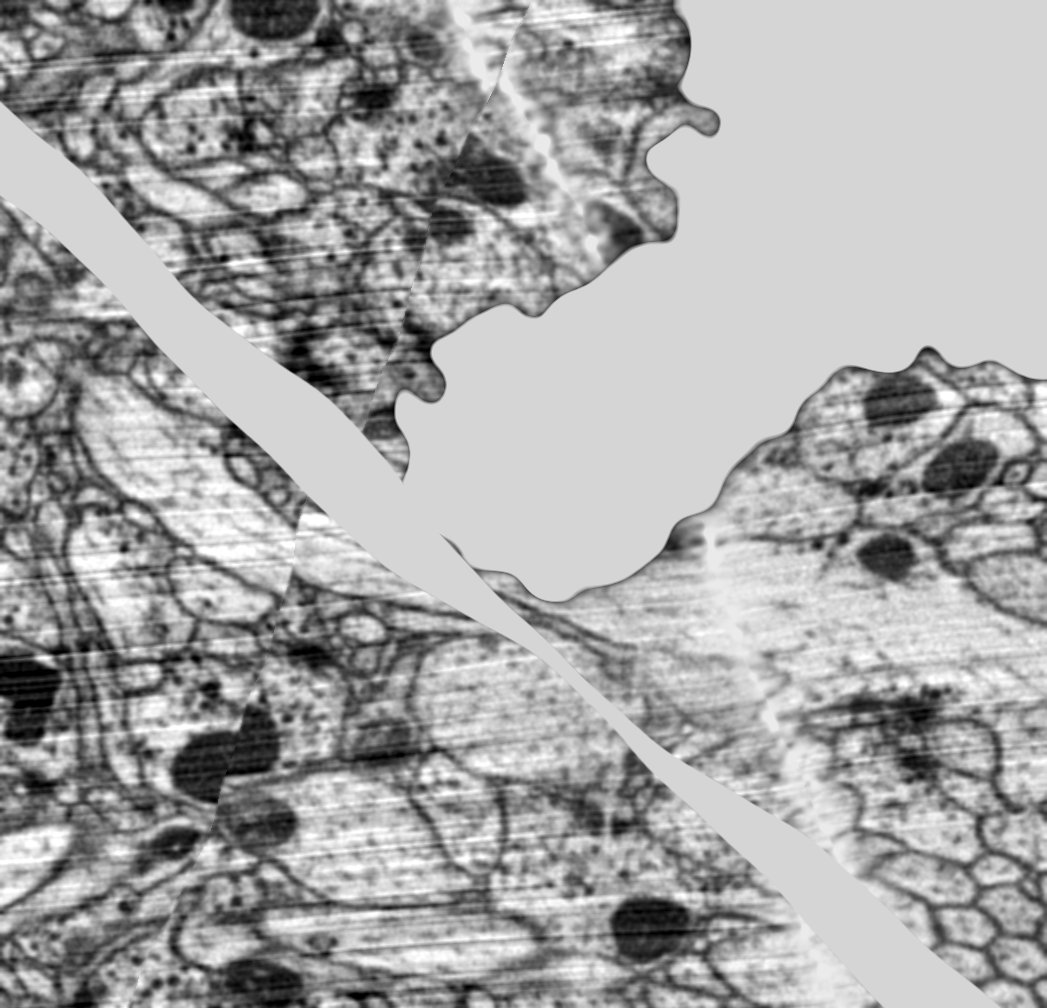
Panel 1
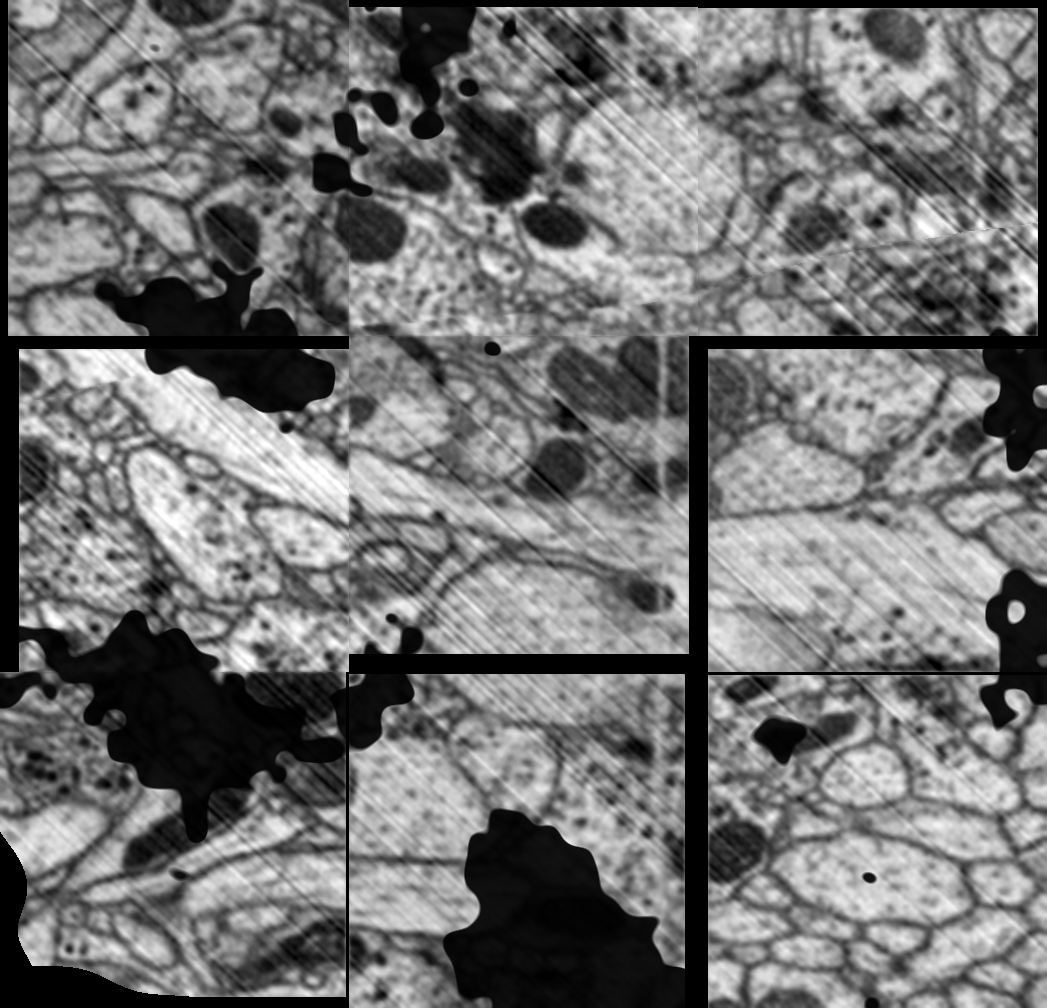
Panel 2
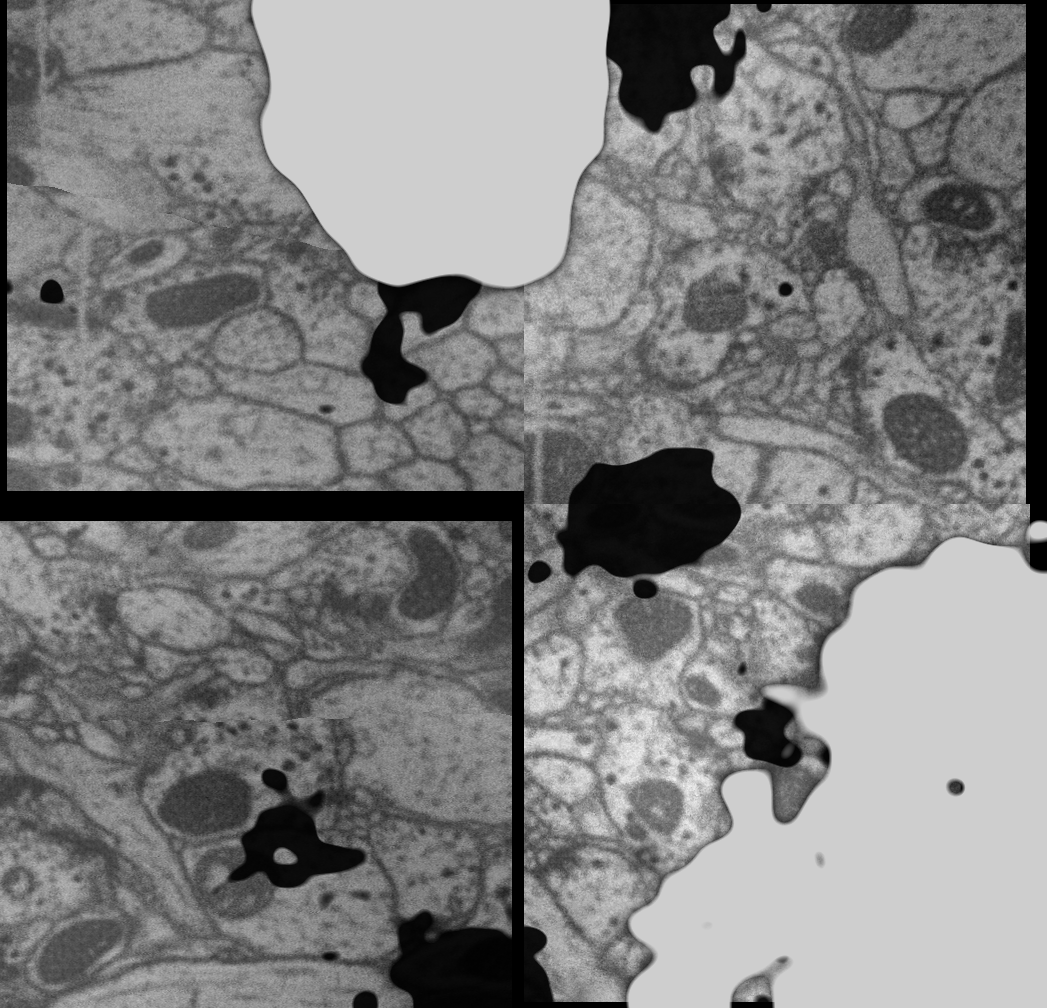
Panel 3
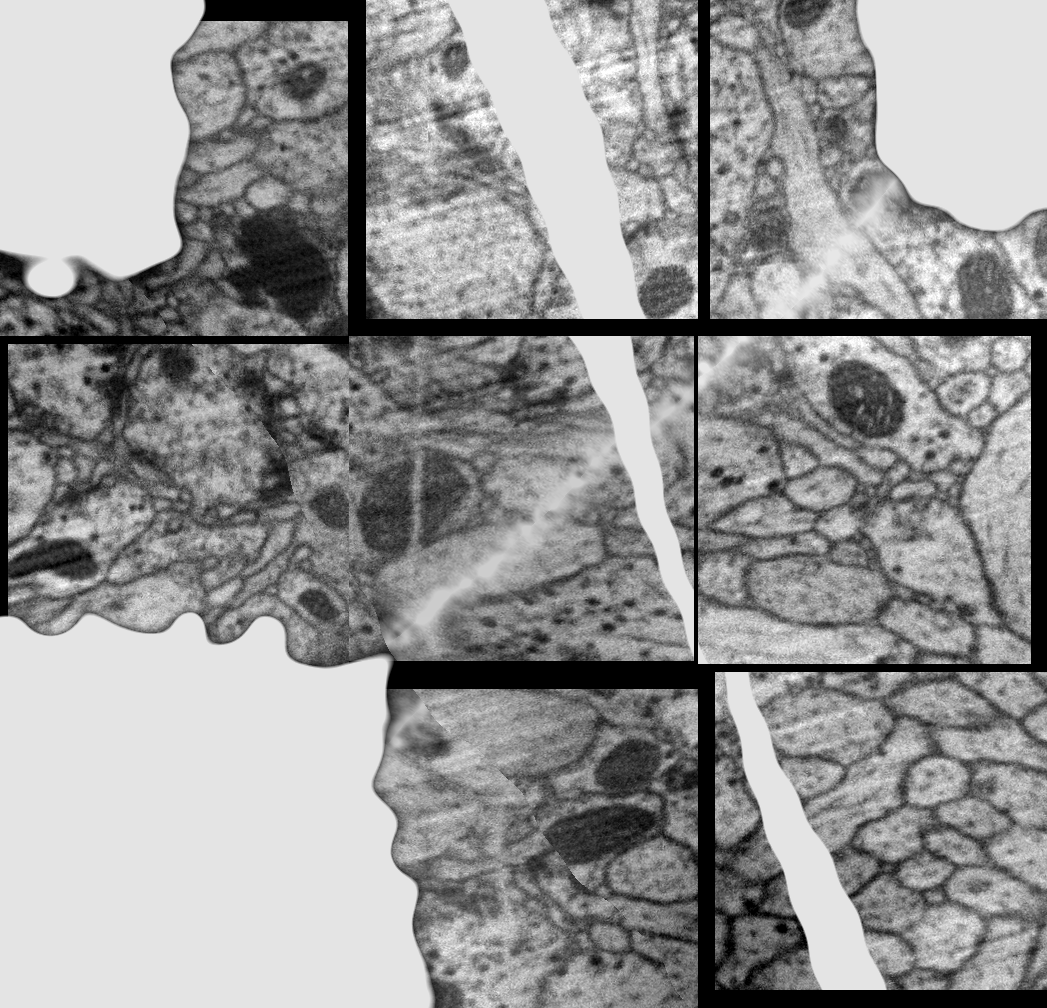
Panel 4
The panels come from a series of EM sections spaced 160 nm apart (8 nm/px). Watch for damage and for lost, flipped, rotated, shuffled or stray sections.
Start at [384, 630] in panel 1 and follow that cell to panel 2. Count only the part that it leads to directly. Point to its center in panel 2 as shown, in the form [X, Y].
[383, 559]

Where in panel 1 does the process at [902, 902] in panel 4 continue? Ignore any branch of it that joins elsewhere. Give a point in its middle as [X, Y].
[1017, 914]

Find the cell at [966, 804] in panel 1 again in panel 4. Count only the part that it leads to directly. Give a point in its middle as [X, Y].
[809, 776]

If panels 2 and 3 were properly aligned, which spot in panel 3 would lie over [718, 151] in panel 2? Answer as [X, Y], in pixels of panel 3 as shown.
[633, 224]

